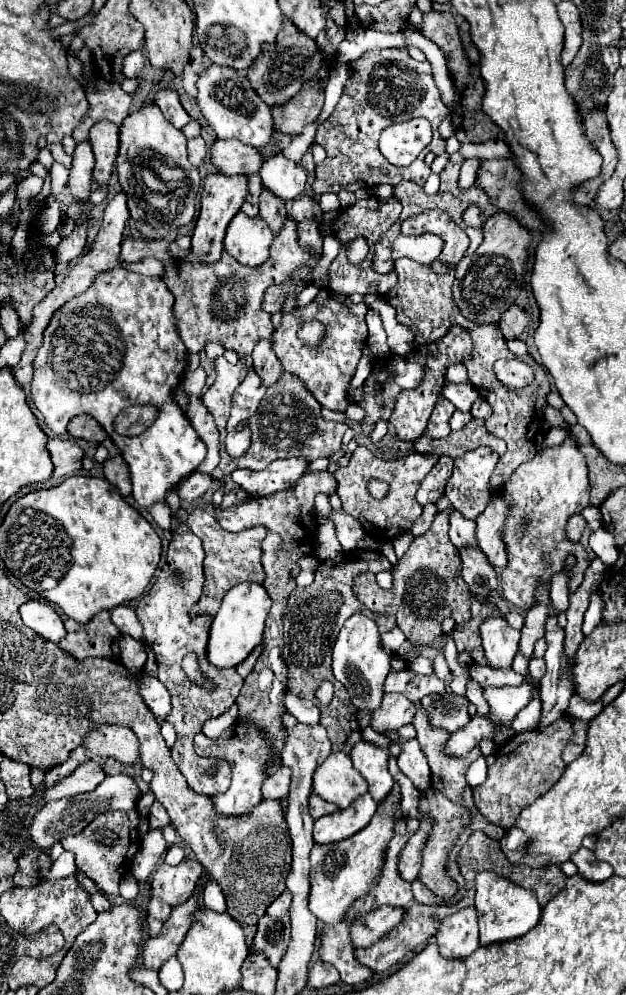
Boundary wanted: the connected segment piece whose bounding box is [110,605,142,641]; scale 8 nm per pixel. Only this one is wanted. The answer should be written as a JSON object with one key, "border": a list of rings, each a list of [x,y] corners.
{"border":[[[120,605],[120,607],[112,609],[110,615],[112,615],[114,625],[116,625],[122,633],[128,633],[128,635],[132,635],[134,639],[142,641],[142,637],[140,637],[140,623],[138,623],[138,619],[136,619],[134,609],[130,609],[130,607],[126,607],[126,605]]]}

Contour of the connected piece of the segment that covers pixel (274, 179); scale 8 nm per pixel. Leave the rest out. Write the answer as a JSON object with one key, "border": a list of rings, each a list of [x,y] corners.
{"border":[[[282,153],[266,159],[266,165],[260,169],[262,185],[274,193],[278,199],[294,199],[306,187],[306,171],[302,165],[288,161]]]}

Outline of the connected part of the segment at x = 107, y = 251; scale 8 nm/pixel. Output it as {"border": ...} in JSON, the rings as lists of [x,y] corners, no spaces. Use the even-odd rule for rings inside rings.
{"border":[[[120,191],[106,207],[104,211],[104,221],[102,221],[102,227],[96,235],[96,241],[92,245],[92,249],[88,253],[84,253],[80,259],[78,259],[78,265],[70,271],[70,275],[64,279],[64,283],[60,283],[54,291],[48,293],[48,297],[42,299],[42,303],[38,305],[38,309],[34,309],[34,321],[22,331],[24,337],[26,337],[26,349],[22,353],[22,361],[12,369],[18,383],[22,383],[22,387],[28,391],[30,389],[30,381],[32,381],[32,375],[34,375],[34,357],[38,353],[38,349],[42,347],[42,339],[44,339],[44,331],[46,327],[50,325],[50,317],[64,305],[68,303],[70,299],[74,299],[76,295],[82,295],[88,287],[92,287],[94,279],[100,275],[100,273],[106,273],[114,267],[126,267],[128,271],[136,271],[136,273],[142,273],[142,275],[158,275],[162,277],[162,263],[158,263],[158,259],[144,259],[140,263],[122,263],[120,261],[120,243],[122,243],[122,231],[126,227],[130,219],[130,213],[128,213],[128,205],[126,205],[126,193]]]}

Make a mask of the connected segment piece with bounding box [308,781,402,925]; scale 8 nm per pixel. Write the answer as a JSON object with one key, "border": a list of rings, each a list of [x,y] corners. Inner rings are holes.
{"border":[[[394,781],[392,791],[378,803],[376,815],[362,831],[334,845],[314,845],[310,853],[312,871],[308,907],[314,913],[314,917],[324,925],[340,925],[346,919],[346,913],[352,907],[352,903],[366,897],[378,885],[378,877],[382,875],[384,867],[384,853],[390,843],[390,837],[394,837],[396,809],[400,807],[400,799],[400,783]]]}

